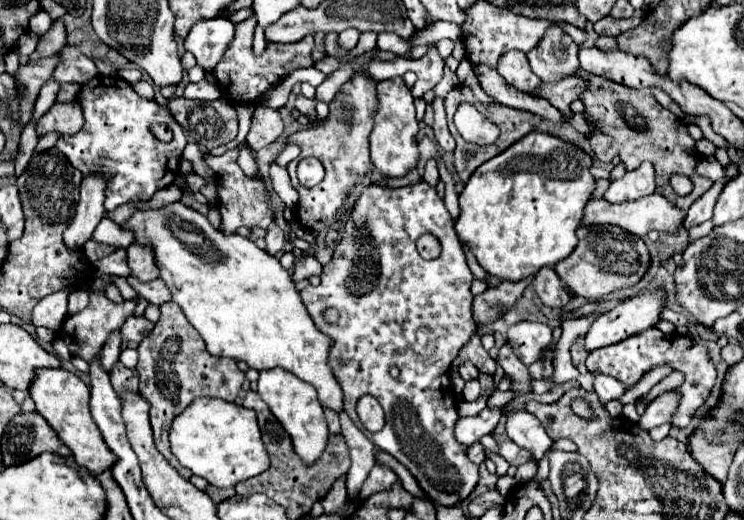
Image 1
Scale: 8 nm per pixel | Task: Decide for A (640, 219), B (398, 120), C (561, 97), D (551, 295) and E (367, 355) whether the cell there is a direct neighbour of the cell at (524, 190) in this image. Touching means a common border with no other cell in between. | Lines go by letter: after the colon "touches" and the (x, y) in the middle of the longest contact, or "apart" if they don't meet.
A: touches (583, 209)
B: apart
C: apart
D: touches (541, 268)
E: touches (455, 232)

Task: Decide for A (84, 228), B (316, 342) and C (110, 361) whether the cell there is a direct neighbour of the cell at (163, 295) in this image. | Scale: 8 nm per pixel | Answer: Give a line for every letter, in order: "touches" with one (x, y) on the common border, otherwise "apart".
A: apart
B: touches (166, 287)
C: apart

